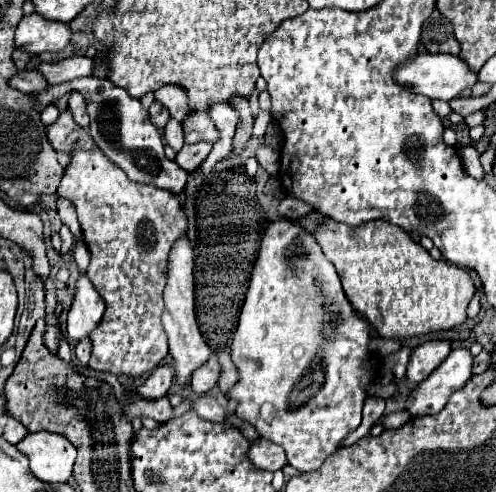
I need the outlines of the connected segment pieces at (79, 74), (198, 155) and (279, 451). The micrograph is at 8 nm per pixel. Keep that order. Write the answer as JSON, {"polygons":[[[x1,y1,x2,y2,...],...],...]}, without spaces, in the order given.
{"polygons":[[[71,56,53,64,47,62,39,62,37,70,43,74,43,78,49,84,61,84,61,82,69,82,75,78,83,78,83,76,91,76,93,72,93,60,87,56]],[[199,142,199,144,191,144,191,146,183,146,183,150,177,154,177,164,187,170,187,172,193,172,201,166,201,162,207,158,207,154,211,152,211,144,207,142]],[[257,440,249,450,249,458,253,464,257,464,257,468,269,470,269,472,277,472,283,466,287,466,285,450,279,444,273,444,267,440]]]}

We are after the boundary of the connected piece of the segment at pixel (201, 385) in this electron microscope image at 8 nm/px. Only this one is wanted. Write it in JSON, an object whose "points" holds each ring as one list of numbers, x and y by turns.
{"points":[[213,354,207,364,195,370,193,380,191,380,191,390,197,394,205,394,219,382,219,376,221,376,221,364,217,360,217,354]]}

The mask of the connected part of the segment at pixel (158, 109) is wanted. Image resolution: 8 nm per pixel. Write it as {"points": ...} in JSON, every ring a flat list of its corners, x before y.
{"points":[[153,102,153,106,149,108,149,116,153,120,153,126,163,128,167,124,167,120,169,120,169,110,163,108,159,102]]}

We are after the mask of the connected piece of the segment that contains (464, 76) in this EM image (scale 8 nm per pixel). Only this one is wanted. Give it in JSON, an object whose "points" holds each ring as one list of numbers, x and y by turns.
{"points":[[417,52,413,60,405,60,405,64,399,64,393,72,393,78,401,82,405,88,423,94,427,98,439,98,439,100,453,100,459,96,459,92,467,86,473,86,477,82,477,72,471,72,469,66,459,58,451,54,429,54,429,52]]}

